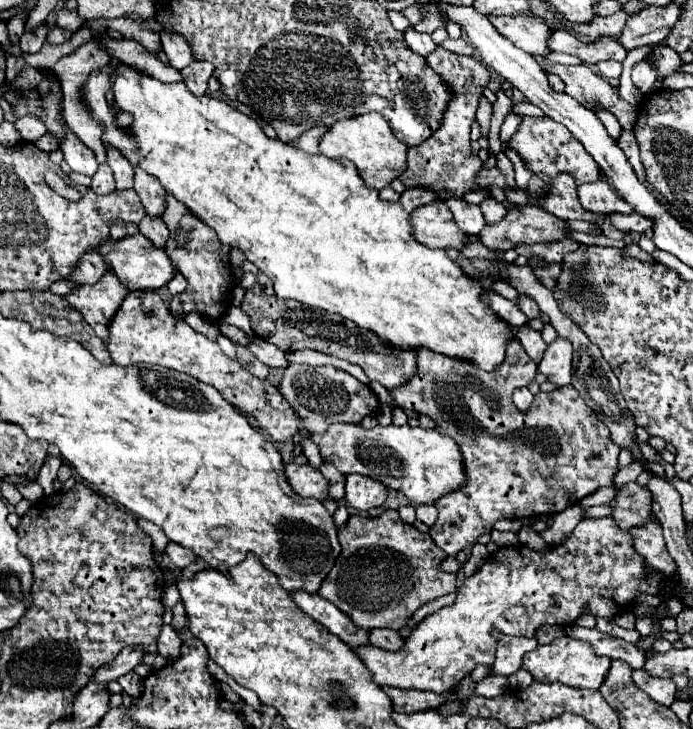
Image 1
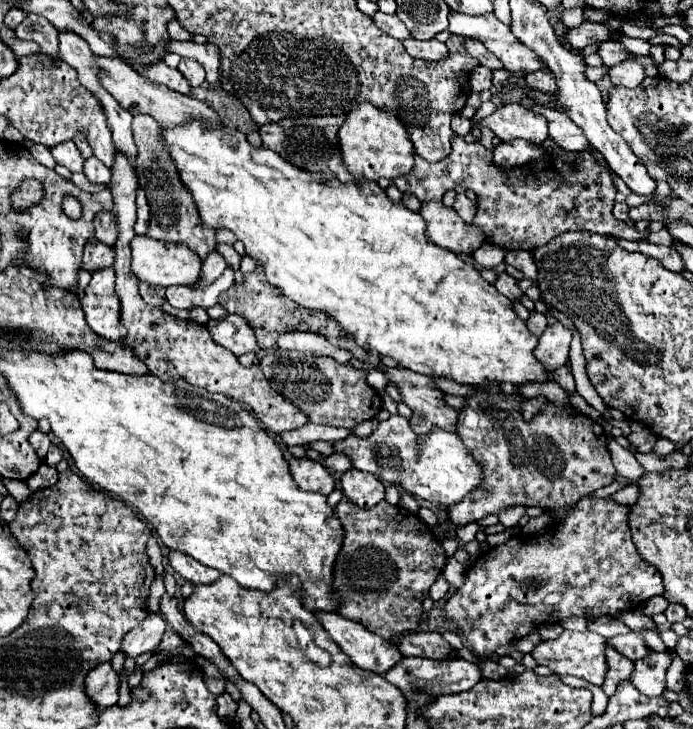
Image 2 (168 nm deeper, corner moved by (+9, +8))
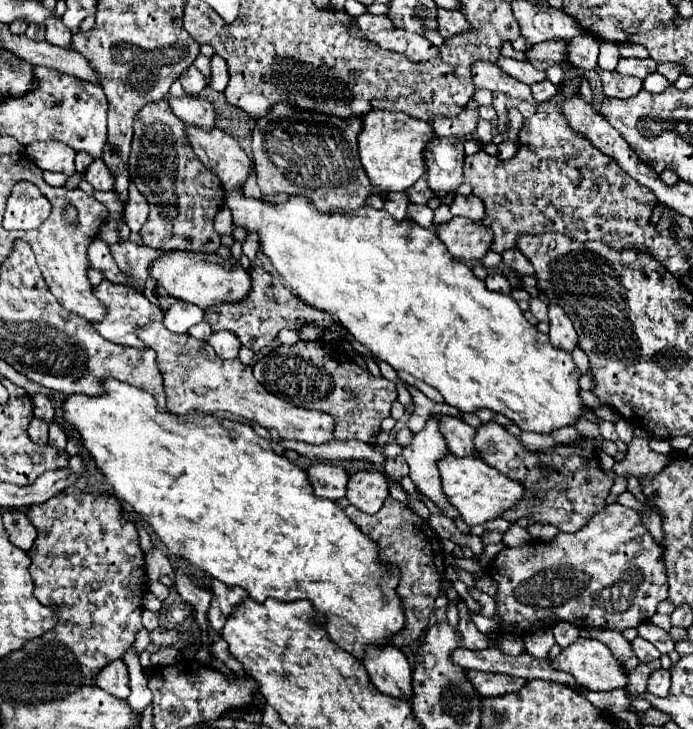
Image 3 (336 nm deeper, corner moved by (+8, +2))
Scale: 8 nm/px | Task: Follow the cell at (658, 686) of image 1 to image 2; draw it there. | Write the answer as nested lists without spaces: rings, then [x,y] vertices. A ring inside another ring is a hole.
[[[651,652],[635,662],[631,674],[633,686],[645,696],[661,696],[665,690],[665,672],[671,664],[669,652]]]

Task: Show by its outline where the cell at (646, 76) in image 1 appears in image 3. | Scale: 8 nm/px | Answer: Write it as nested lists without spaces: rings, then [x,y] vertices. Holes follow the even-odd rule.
[[[600,72],[604,94],[610,98],[630,98],[642,88],[642,80],[636,76],[622,76],[618,72]]]

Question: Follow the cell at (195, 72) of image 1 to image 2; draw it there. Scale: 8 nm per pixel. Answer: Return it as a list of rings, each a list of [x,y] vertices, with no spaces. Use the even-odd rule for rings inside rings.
[[[183,58],[179,62],[179,72],[189,80],[189,84],[193,88],[197,88],[197,86],[201,86],[205,82],[205,70],[203,70],[203,66],[197,60],[193,60],[193,58]]]

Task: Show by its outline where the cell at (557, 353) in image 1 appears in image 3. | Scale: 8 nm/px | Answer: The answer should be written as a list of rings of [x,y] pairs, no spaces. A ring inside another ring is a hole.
[[[550,304],[550,342],[554,348],[560,348],[564,352],[572,352],[578,344],[576,330],[570,322],[570,318],[564,314],[564,310],[556,304]]]

